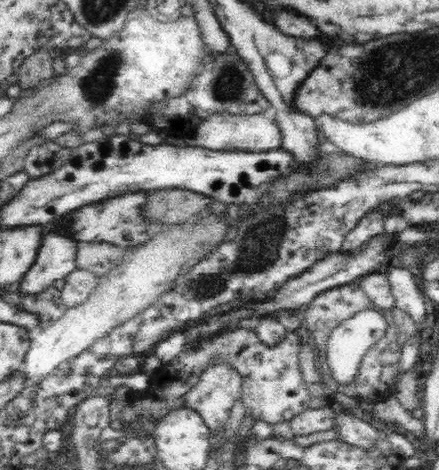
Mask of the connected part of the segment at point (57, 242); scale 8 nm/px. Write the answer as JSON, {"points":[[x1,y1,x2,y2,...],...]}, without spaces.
{"points":[[51,231,44,235,35,262,21,278,17,293,39,294,53,285,55,280,71,274,75,264,77,242,67,237,63,231]]}

